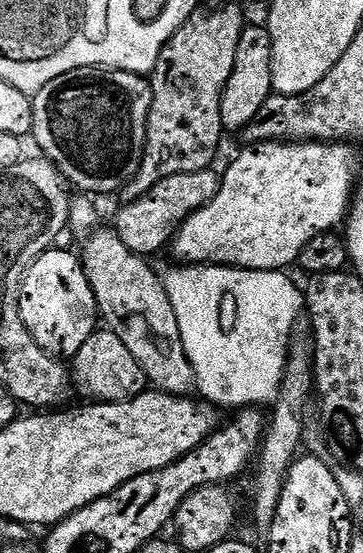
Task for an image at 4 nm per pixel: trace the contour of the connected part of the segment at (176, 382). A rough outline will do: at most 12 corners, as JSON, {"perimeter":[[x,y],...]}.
{"perimeter":[[113,229],[80,261],[105,329],[163,394],[194,369],[165,281]]}

